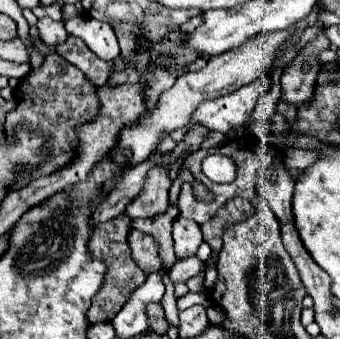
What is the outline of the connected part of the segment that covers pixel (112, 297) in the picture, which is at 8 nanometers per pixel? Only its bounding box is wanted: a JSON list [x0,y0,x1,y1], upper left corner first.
[89,215,147,323]

